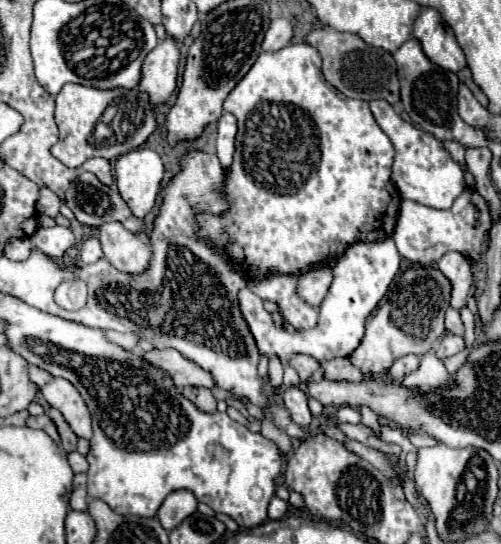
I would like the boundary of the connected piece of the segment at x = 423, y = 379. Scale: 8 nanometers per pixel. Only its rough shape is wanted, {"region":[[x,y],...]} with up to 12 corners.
{"region":[[428,352],[404,388],[432,392],[454,386],[444,364]]}

